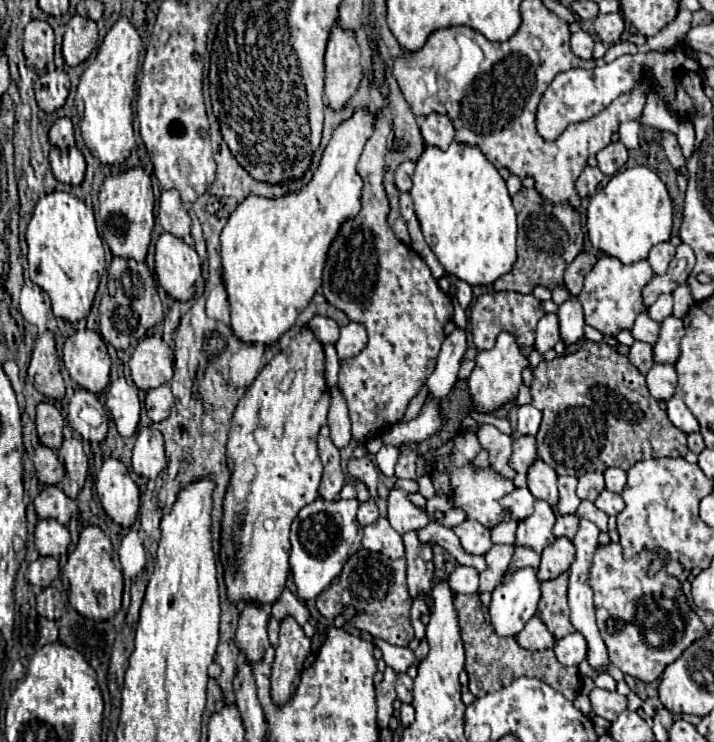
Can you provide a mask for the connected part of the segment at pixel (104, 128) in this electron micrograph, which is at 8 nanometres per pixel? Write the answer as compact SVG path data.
M120 16L104 36L94 64L90 64L80 78L76 100L80 110L82 138L102 164L122 164L134 146L132 100L140 50L142 40L136 26L126 16Z

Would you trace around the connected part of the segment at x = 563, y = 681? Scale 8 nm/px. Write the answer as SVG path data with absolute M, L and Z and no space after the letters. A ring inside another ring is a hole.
M456 594L454 596L454 608L458 612L458 624L460 624L460 634L466 650L466 672L470 676L470 692L480 698L486 696L488 692L500 690L502 686L510 684L514 678L520 676L534 676L554 690L562 692L568 700L574 700L580 688L580 674L578 666L560 666L556 660L554 648L540 650L540 652L530 652L522 646L518 646L514 636L498 636L494 632L494 626L488 616L488 608L480 602L478 594Z

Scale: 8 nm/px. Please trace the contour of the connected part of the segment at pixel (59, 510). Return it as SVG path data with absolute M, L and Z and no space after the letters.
M46 486L34 500L38 518L56 518L66 524L76 510L76 502L64 494L60 486Z

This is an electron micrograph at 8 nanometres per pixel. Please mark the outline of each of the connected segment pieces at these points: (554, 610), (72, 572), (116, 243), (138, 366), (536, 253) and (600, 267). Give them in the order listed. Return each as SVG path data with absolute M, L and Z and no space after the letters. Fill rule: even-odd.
M568 572L560 574L554 580L542 582L542 598L538 604L538 616L550 628L556 640L576 632L574 626L570 624L566 590L568 590Z
M88 526L80 532L74 552L68 556L62 578L68 578L69 603L86 618L108 620L121 609L122 572L112 560L112 542L98 526Z
M134 166L130 170L106 176L98 194L98 202L98 214L104 222L102 238L110 246L112 254L134 258L138 262L144 260L154 228L154 194L150 174L142 166Z
M148 336L138 342L130 356L130 374L140 390L150 390L172 380L172 348L160 336Z
M522 188L512 200L518 214L518 260L510 274L504 274L494 282L494 290L532 294L536 286L546 286L550 290L562 286L566 268L582 252L584 244L578 212L570 210L566 204L550 206L548 202L542 202L534 188Z
M612 256L598 258L596 266L586 276L584 288L578 296L578 300L582 302L582 308L584 308L586 324L594 326L596 330L600 330L602 334L608 334L608 336L616 336L620 330L630 330L634 324L634 318L646 310L642 306L640 292L650 282L652 276L654 276L654 272L646 260L626 266L618 258L612 258Z

